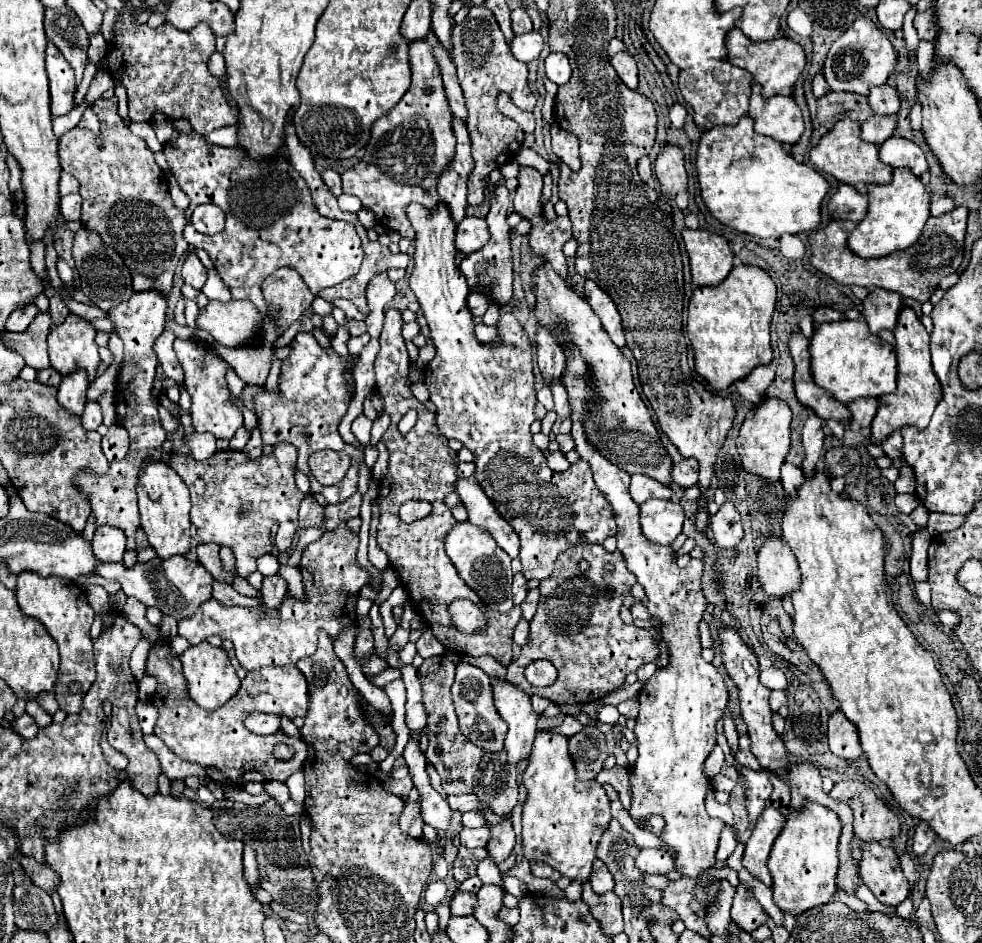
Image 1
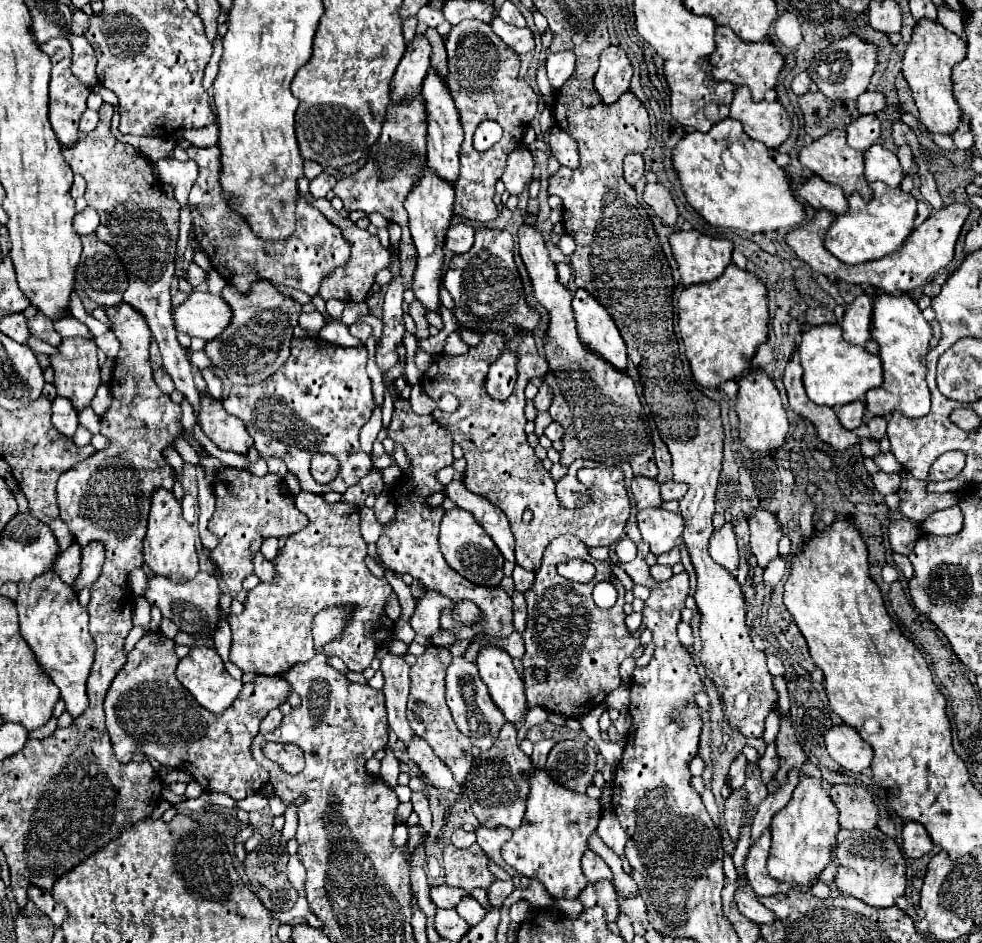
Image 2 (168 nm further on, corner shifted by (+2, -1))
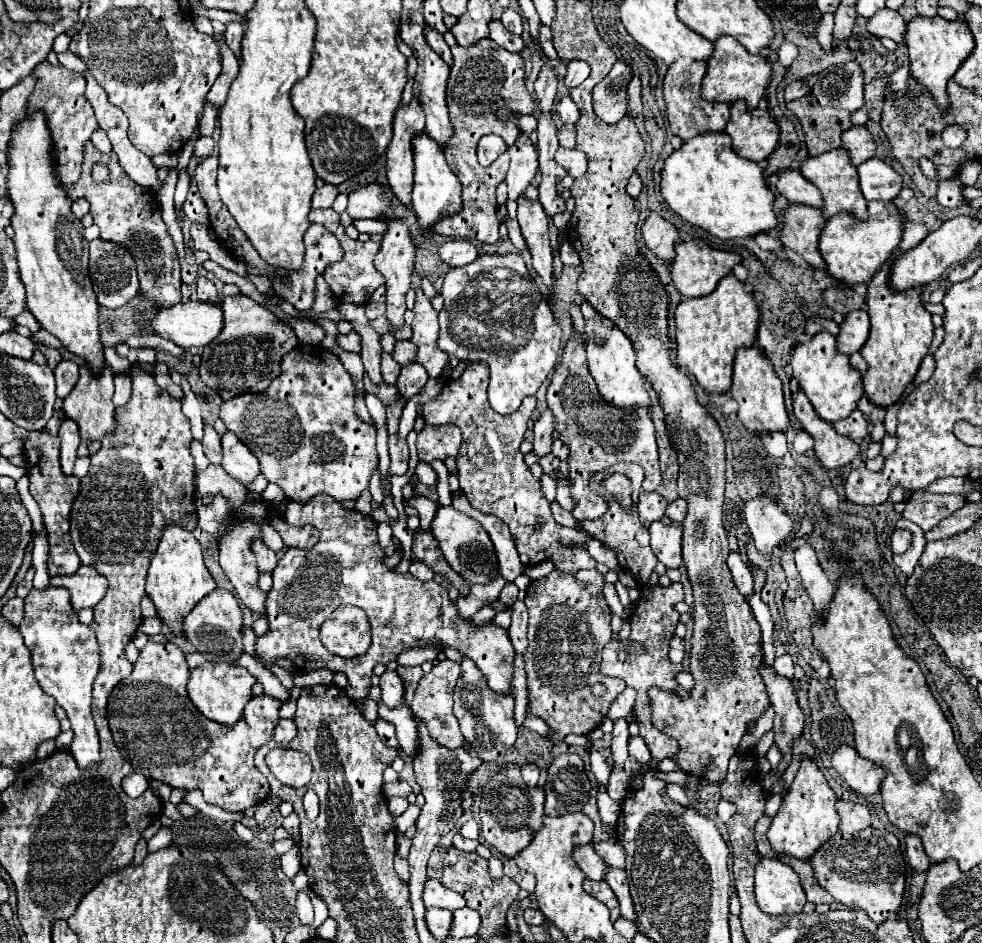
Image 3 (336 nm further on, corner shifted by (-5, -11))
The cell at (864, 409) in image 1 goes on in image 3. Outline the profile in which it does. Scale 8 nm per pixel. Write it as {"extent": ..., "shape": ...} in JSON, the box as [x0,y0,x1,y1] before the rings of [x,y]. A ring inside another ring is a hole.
{"extent":[833,410,869,442],"shape":[[[853,410],[851,416],[843,418],[841,422],[835,422],[833,426],[835,426],[835,430],[837,430],[841,436],[847,436],[847,438],[851,438],[851,440],[855,440],[855,442],[861,442],[861,440],[869,434],[869,430],[867,430],[867,420],[865,420],[865,416],[861,414],[861,410]]]}

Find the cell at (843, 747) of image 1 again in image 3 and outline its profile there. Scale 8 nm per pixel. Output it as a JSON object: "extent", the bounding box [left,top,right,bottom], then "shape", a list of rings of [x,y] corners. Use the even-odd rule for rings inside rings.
{"extent":[831,744,885,796],"shape":[[[847,744],[839,746],[833,754],[831,764],[843,776],[843,780],[849,784],[851,790],[865,796],[877,794],[881,780],[885,778],[885,770],[873,764],[871,760],[859,756],[855,746],[847,746]]]}

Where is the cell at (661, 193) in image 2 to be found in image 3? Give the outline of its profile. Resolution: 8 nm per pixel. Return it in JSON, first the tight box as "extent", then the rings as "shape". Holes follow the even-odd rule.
{"extent":[643,212,679,262],"shape":[[[657,212],[649,214],[649,218],[643,224],[643,240],[657,256],[671,262],[675,256],[677,238],[679,238],[679,232],[669,220],[661,218]]]}

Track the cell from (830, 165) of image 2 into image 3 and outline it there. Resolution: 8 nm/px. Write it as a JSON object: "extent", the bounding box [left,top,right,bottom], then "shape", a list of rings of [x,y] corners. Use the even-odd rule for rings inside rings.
{"extent":[799,148,867,220],"shape":[[[835,148],[833,152],[825,152],[821,156],[809,156],[801,164],[799,170],[809,182],[813,182],[821,190],[821,194],[825,198],[823,216],[831,218],[839,212],[851,212],[859,220],[867,220],[867,200],[861,196],[859,180],[857,180],[857,168],[851,164],[849,154],[845,152],[845,148]]]}

